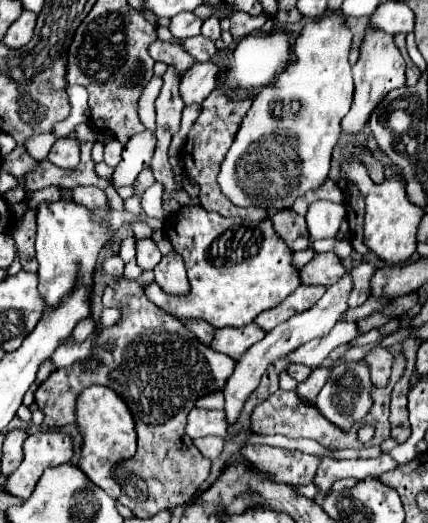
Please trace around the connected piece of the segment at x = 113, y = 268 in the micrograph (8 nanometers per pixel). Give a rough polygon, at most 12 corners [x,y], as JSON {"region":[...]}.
{"region":[[119,255],[103,261],[103,273],[123,277],[125,263]]}

